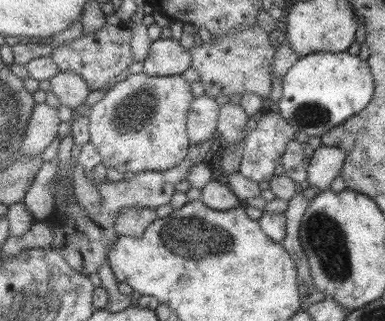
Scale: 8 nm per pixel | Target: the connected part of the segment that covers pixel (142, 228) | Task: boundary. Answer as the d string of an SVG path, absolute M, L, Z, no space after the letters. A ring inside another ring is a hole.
M127 207L114 218L114 229L118 236L140 237L156 219L158 217L154 208Z

